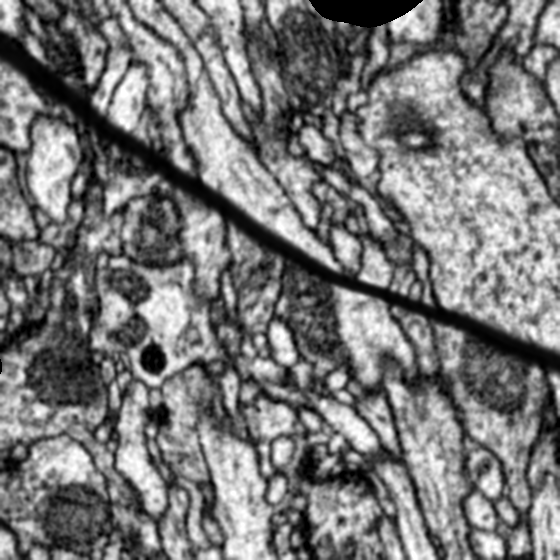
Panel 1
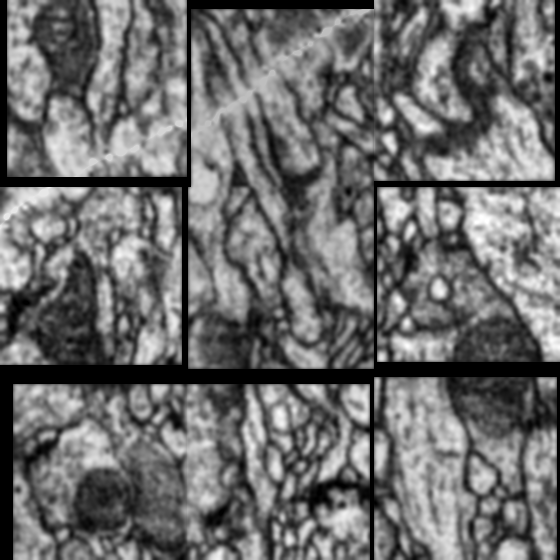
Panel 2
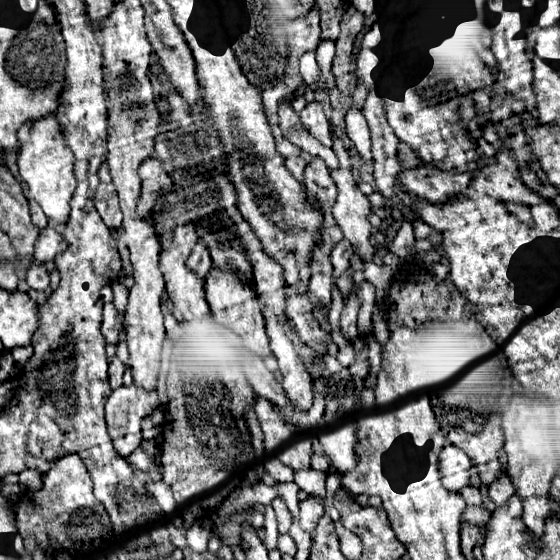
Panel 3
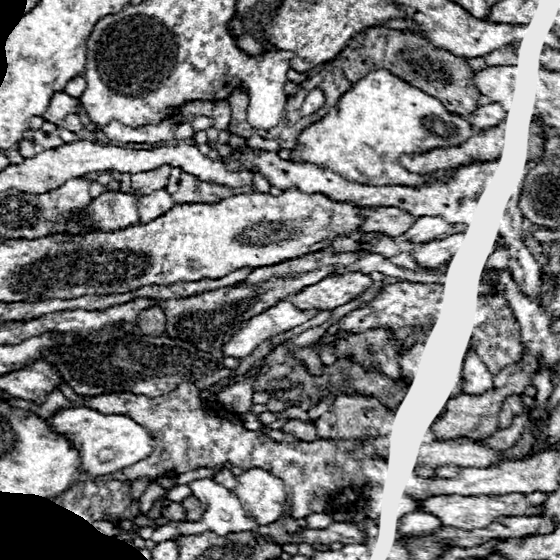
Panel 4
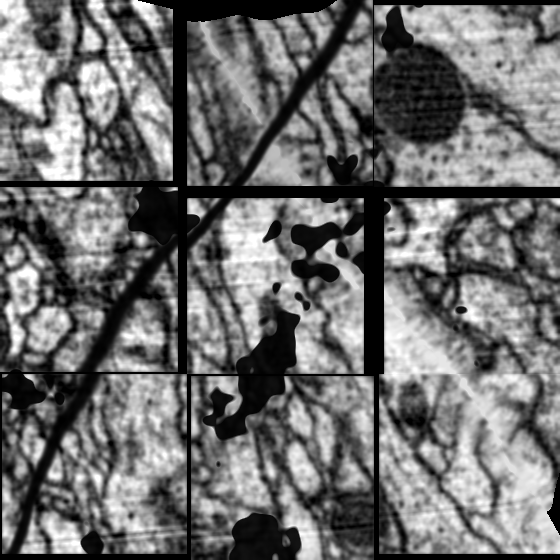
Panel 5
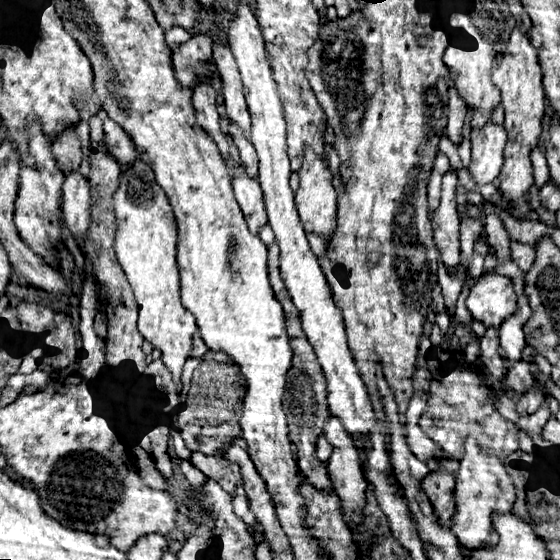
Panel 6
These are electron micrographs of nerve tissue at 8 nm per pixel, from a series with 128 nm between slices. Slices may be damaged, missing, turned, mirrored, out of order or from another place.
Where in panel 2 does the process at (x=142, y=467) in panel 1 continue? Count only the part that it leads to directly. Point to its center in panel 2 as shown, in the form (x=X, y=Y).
(x=151, y=340)

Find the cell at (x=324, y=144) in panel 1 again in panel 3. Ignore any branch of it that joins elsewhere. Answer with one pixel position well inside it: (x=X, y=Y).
(x=316, y=122)

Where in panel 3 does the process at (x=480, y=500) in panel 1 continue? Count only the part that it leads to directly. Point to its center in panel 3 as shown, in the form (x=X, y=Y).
(x=470, y=537)

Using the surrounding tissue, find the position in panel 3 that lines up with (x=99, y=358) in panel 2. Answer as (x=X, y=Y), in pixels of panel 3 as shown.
(x=93, y=413)

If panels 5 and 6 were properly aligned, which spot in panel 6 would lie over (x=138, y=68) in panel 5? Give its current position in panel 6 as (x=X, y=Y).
(x=401, y=545)

